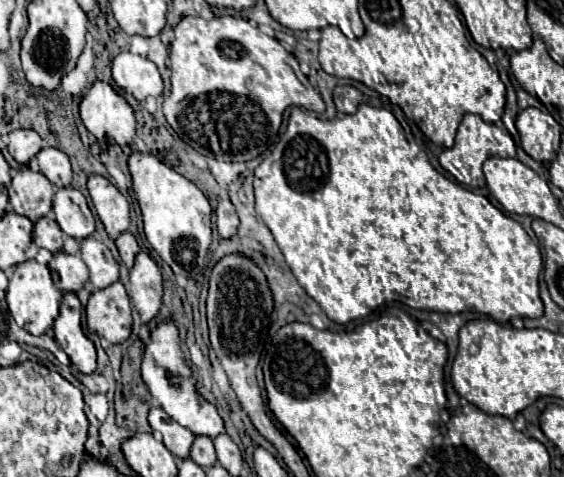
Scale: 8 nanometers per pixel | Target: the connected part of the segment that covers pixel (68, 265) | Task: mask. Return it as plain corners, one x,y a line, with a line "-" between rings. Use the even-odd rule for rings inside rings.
56,251
48,267
52,273
54,285
62,291
78,291
84,285
84,281
88,281
88,267
82,263
78,255

